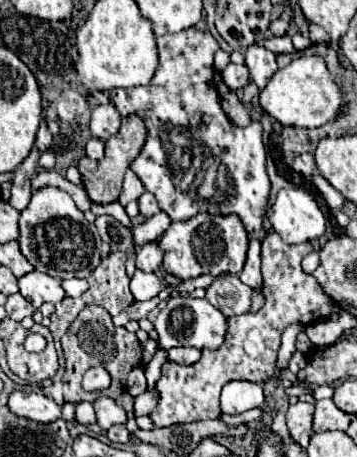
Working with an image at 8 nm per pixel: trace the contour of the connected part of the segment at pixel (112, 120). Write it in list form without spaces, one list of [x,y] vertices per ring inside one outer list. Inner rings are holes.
[[[112,102],[92,110],[90,130],[92,130],[94,138],[108,140],[114,132],[118,132],[118,128],[120,128],[120,114]]]

